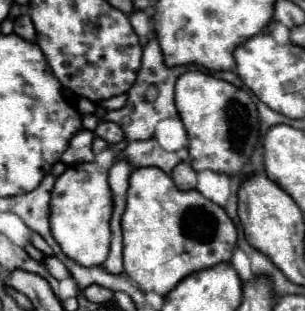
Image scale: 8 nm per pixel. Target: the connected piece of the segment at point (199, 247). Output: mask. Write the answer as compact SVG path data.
M156 167L134 169L128 179L126 209L122 215L122 237L124 237L124 273L144 291L154 291L158 295L168 295L174 285L194 271L204 267L214 267L222 261L230 261L236 247L236 227L226 215L226 211L206 199L198 191L180 191L168 173Z

